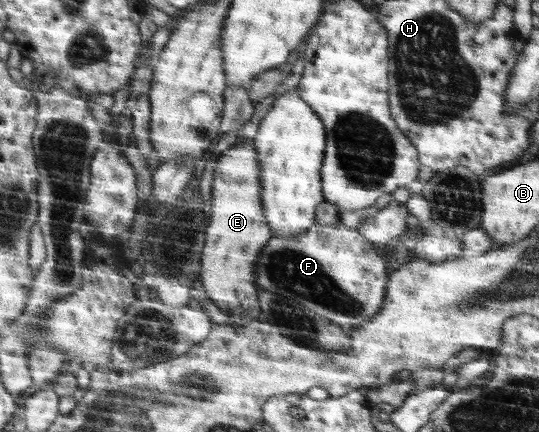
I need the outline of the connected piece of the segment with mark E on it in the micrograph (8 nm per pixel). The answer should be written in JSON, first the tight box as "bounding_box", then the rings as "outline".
{"bounding_box":[199,141,271,326],"outline":[[[237,141],[231,147],[221,152],[216,167],[214,167],[214,182],[212,182],[211,217],[206,226],[205,243],[201,254],[199,278],[203,284],[207,300],[216,307],[226,311],[230,318],[226,325],[239,326],[258,319],[261,314],[261,302],[256,296],[256,278],[254,278],[254,263],[258,253],[271,239],[270,225],[262,211],[262,171],[256,155],[254,141]]]}

